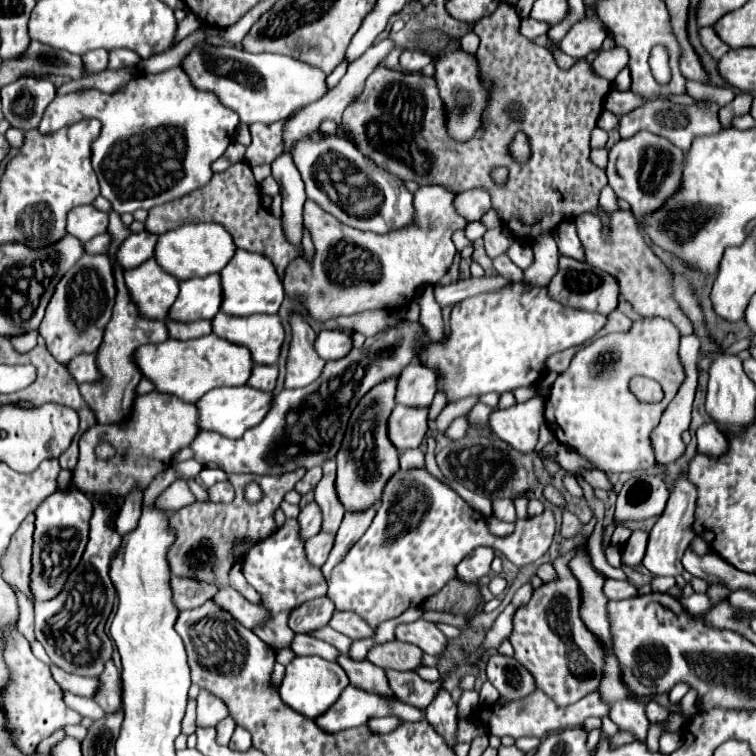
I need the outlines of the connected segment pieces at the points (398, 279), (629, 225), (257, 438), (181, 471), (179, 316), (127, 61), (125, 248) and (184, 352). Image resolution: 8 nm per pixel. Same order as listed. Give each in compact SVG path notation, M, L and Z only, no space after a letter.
M440 185L420 187L414 193L416 221L412 221L408 229L394 229L392 233L384 233L384 235L352 229L344 223L338 223L336 217L320 209L314 201L306 201L304 203L304 227L312 235L316 257L312 263L298 261L297 265L297 260L293 260L288 265L283 280L286 295L302 297L302 303L306 305L308 313L318 321L326 321L338 315L354 315L366 309L398 309L406 305L414 297L418 287L436 285L446 275L448 267L452 265L452 259L456 255L452 233L456 229L466 227L464 219L456 215L452 207L452 199L454 199L454 193L450 193L446 187L440 187Z
M616 211L610 213L612 219L612 233L610 237L602 235L602 223L596 215L584 213L578 217L578 237L586 251L586 263L594 265L608 275L616 277L620 285L620 295L634 307L634 311L642 317L664 317L672 321L682 335L690 335L692 321L684 317L684 311L680 309L678 301L670 295L672 293L672 275L668 273L668 267L652 253L652 249L646 245L644 235L638 231L636 219L630 211Z
M402 319L396 327L388 327L374 337L368 337L360 349L352 349L346 357L328 361L324 373L302 389L284 389L274 395L272 409L264 421L246 431L236 441L222 441L218 433L200 431L190 445L194 459L202 467L218 467L226 473L284 473L300 467L310 469L332 459L342 443L350 413L368 389L376 387L384 377L398 377L402 369L412 363L416 349L426 337L420 321Z
M180 461L180 463L176 463L174 465L174 471L178 473L178 475L182 475L182 477L196 477L200 471L202 471L202 467L196 463L196 461Z
M220 275L180 281L180 293L168 311L168 319L182 323L212 319L220 311L220 301Z
M114 49L110 53L110 61L108 61L108 69L122 69L122 67L136 67L142 59L136 57L136 53L132 53L130 49Z
M148 231L128 235L120 243L120 249L116 251L116 263L120 265L120 269L134 269L140 263L144 263L146 259L150 259L154 255L156 239L158 239L158 235L152 235Z
M204 335L190 341L168 339L164 343L142 345L136 349L136 365L140 365L144 379L154 383L156 391L172 393L188 403L196 403L206 391L214 387L244 385L252 373L250 351L216 335Z

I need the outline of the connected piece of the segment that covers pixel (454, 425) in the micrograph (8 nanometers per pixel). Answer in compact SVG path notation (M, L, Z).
M464 415L464 417L460 417L460 419L454 419L454 421L450 423L450 427L444 431L444 435L446 435L448 439L462 439L462 437L466 437L466 431L468 431L468 419L466 419L466 415Z

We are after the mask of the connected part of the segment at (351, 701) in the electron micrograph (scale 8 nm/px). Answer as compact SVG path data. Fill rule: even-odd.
M348 685L338 701L316 719L316 725L328 733L340 733L352 727L366 725L372 717L394 715L402 721L420 721L426 719L424 711L404 705L402 701L388 701L376 693L368 693Z

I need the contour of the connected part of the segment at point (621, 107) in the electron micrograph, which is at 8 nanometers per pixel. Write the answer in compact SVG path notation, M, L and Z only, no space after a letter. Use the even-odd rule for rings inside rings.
M610 91L606 99L606 109L614 111L618 117L630 113L636 107L642 107L646 103L644 97L632 93L632 91Z

